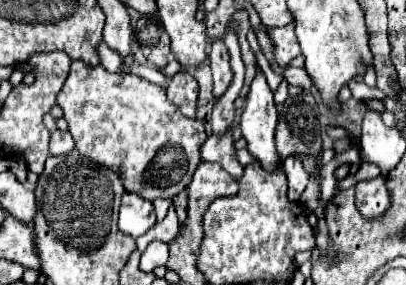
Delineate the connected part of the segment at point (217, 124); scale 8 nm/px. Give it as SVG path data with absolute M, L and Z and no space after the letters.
M232 27L226 31L224 43L226 43L226 47L230 51L230 65L232 65L234 79L232 79L228 91L214 105L214 113L212 113L212 133L214 135L226 133L228 125L234 119L234 99L238 97L238 93L240 93L242 85L244 85L244 61L240 57L240 45L238 45L238 39L236 39L236 33L234 33Z

